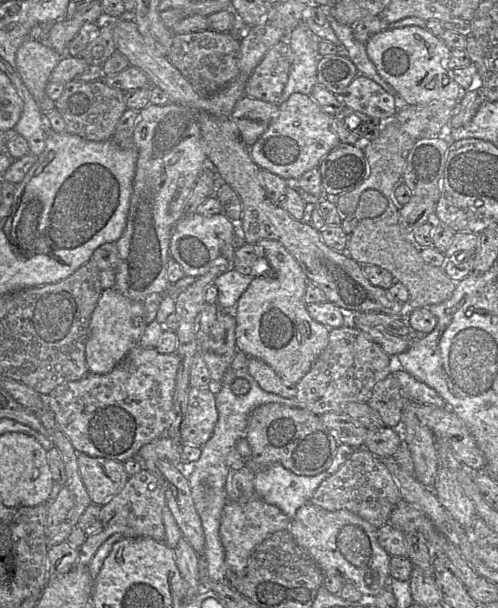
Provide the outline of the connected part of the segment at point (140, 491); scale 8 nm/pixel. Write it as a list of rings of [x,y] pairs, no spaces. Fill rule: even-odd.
[[[143,469],[130,476],[123,489],[101,506],[102,528],[87,537],[79,548],[79,557],[75,567],[88,567],[93,556],[103,542],[115,533],[124,537],[151,537],[158,542],[165,542],[163,508],[166,506],[166,494],[161,480],[151,471]]]

